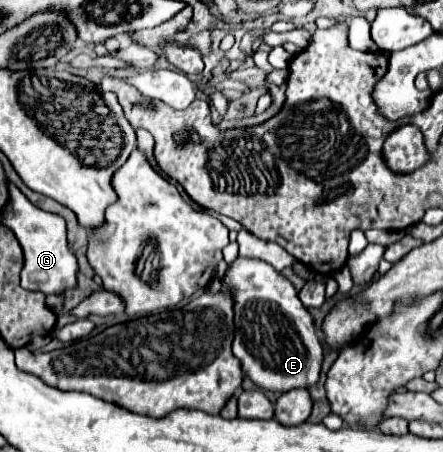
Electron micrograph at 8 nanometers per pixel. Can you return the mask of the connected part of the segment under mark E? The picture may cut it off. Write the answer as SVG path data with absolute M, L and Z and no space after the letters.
M237 257L221 279L233 297L235 339L233 353L241 361L243 373L261 389L291 391L317 383L323 361L323 347L315 335L313 319L287 281L269 263L259 259Z

